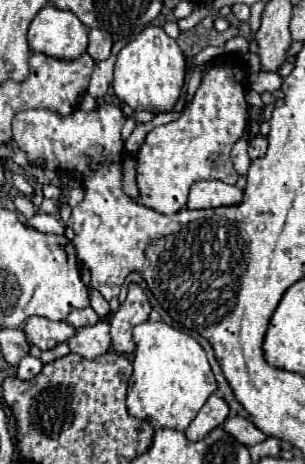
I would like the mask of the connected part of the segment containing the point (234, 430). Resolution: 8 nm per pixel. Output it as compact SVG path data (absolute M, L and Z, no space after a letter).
M229 417L225 423L223 423L223 429L227 433L231 433L239 443L243 443L245 447L253 447L255 443L261 443L267 439L267 435L263 431L259 431L249 419L245 417Z

